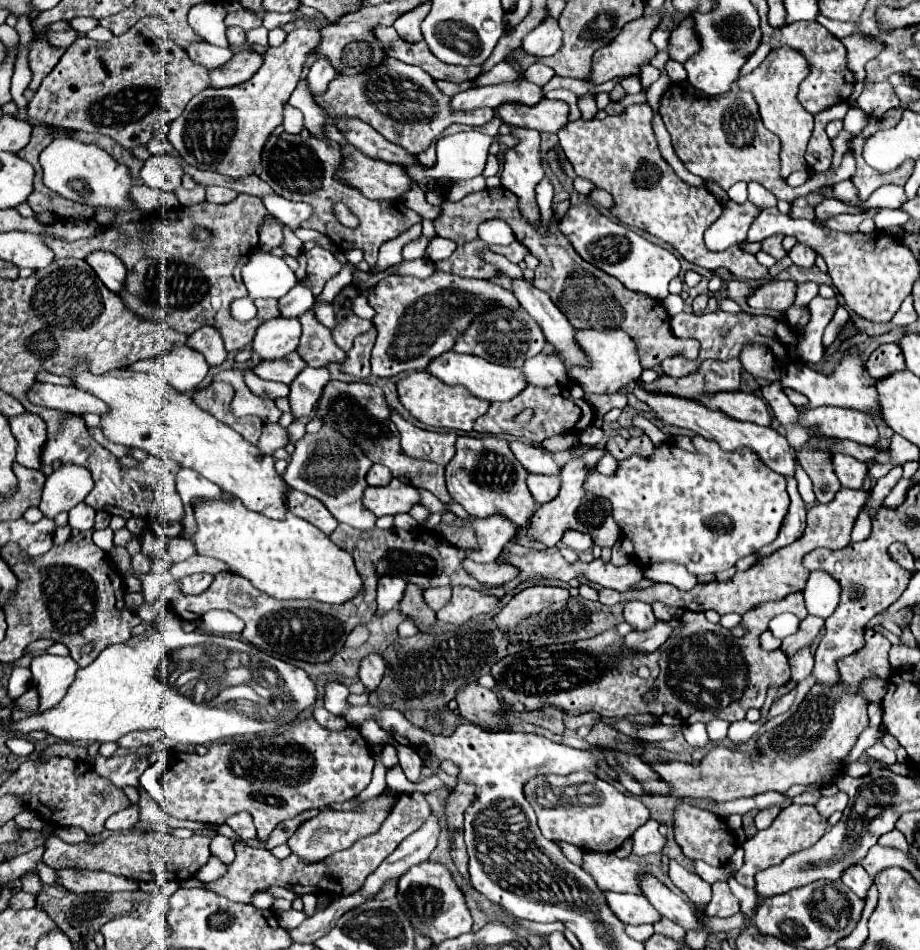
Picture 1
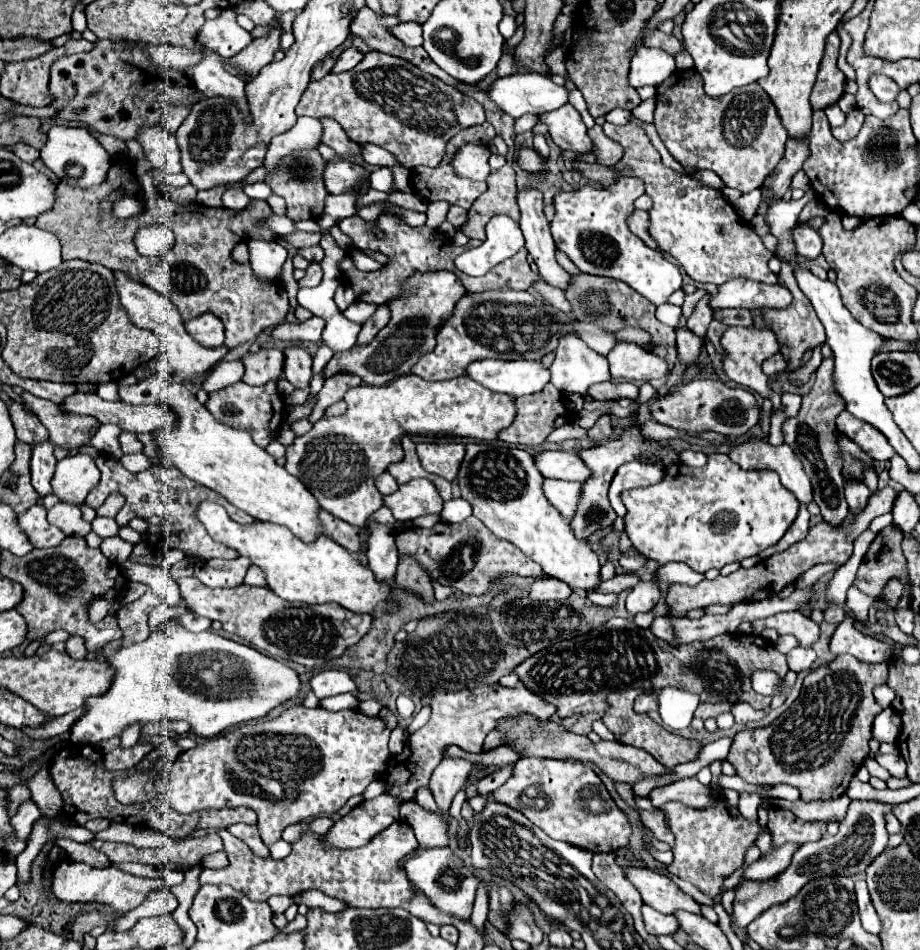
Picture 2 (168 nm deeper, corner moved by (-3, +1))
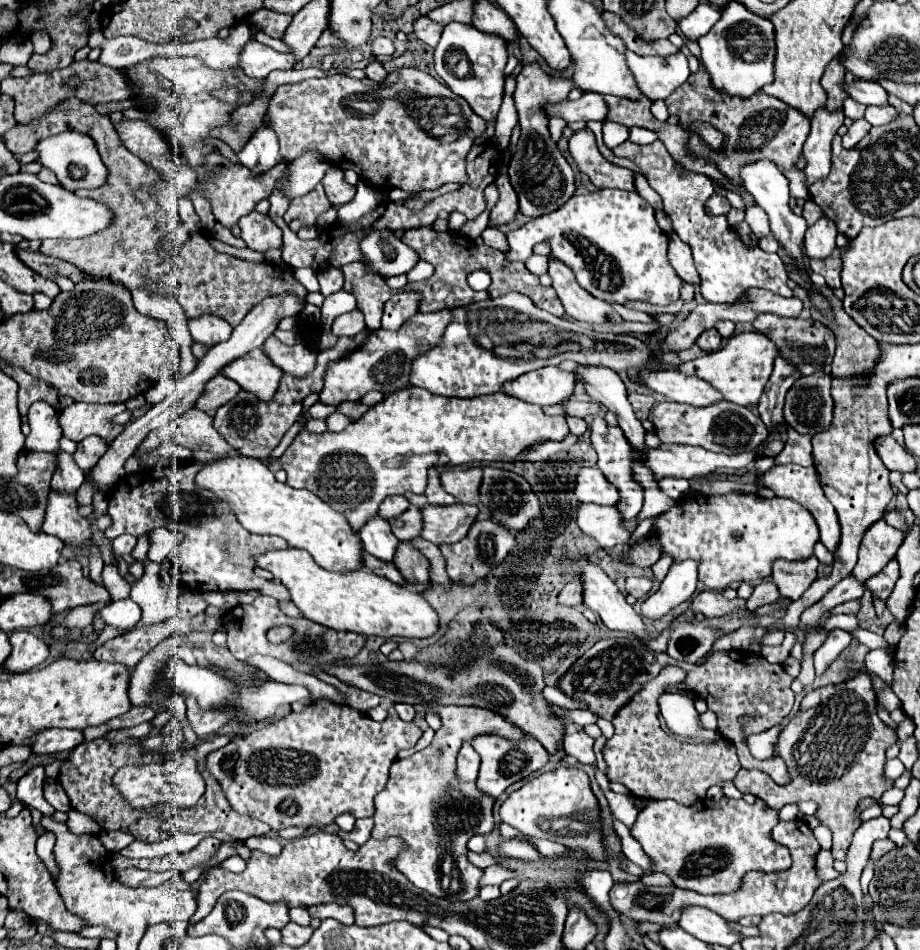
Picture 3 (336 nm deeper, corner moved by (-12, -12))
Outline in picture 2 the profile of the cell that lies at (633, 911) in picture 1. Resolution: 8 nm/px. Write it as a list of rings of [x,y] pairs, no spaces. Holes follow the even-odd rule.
[[[643,904],[641,908],[641,914],[643,914],[643,922],[645,922],[645,930],[649,934],[675,934],[679,930],[679,922],[675,920],[675,916],[667,916],[667,914],[661,914],[657,910],[653,910],[651,906]]]

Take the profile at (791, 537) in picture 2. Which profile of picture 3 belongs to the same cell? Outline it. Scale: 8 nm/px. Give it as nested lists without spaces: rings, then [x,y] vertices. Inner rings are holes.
[[[810,557],[802,563],[774,563],[772,581],[778,585],[780,595],[796,601],[816,581],[816,569],[816,557]]]

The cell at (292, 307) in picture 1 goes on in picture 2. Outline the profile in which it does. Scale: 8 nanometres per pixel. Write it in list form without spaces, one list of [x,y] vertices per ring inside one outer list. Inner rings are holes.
[[[309,264],[305,278],[301,278],[297,284],[299,284],[299,288],[305,288],[305,286],[317,286],[317,284],[321,282],[321,276],[323,276],[321,266],[319,266],[319,264]]]

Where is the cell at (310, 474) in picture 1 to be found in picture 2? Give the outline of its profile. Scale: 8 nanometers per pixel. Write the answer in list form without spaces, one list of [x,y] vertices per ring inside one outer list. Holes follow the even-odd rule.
[[[405,374],[387,388],[365,384],[351,388],[345,400],[347,412],[343,416],[321,418],[307,434],[295,438],[287,448],[285,470],[305,484],[323,510],[355,528],[363,528],[369,516],[383,506],[373,482],[391,462],[403,458],[403,434],[495,440],[497,432],[507,428],[515,416],[511,396],[495,394],[469,376],[427,382],[415,374]]]

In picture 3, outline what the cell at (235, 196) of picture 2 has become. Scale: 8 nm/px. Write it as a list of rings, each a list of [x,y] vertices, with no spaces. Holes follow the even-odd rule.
[[[252,211],[250,215],[240,219],[238,227],[242,231],[242,239],[254,251],[264,253],[270,247],[282,247],[282,231],[272,223],[268,215]]]

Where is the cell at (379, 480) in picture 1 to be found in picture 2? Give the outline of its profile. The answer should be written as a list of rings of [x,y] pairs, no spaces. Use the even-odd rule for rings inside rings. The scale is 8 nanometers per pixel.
[[[389,472],[379,474],[379,480],[375,480],[375,486],[379,488],[379,492],[381,492],[381,494],[391,494],[391,492],[395,492],[395,490],[399,488],[397,480],[395,480]]]

